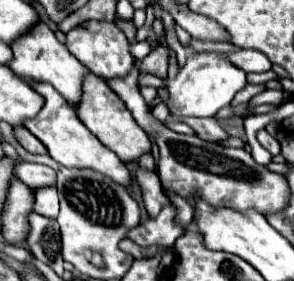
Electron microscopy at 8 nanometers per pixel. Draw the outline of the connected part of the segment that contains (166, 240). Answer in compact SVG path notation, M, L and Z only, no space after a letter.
M167 205L161 209L161 213L155 219L149 219L147 223L141 223L139 227L129 231L129 237L139 243L141 247L157 245L157 247L173 247L175 239L185 233L183 227L179 227L175 221L175 207Z

